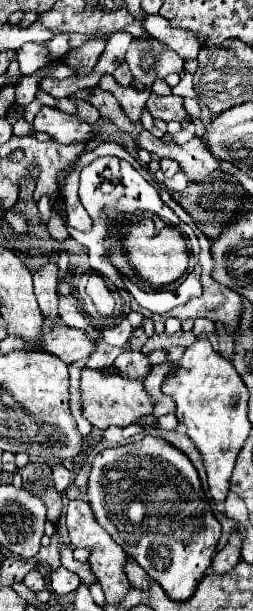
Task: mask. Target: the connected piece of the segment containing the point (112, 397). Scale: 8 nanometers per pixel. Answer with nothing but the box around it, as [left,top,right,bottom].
[80,369,152,429]

